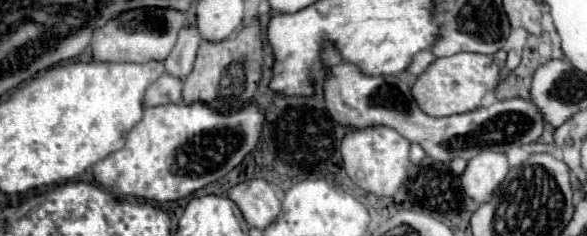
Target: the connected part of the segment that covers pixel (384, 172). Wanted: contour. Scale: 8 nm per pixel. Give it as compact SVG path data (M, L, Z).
M371 126L371 128L347 132L341 142L341 156L347 176L357 186L377 196L393 196L403 184L403 180L407 178L407 170L411 166L409 148L411 142L399 136L399 132L393 132L391 128L385 126Z

